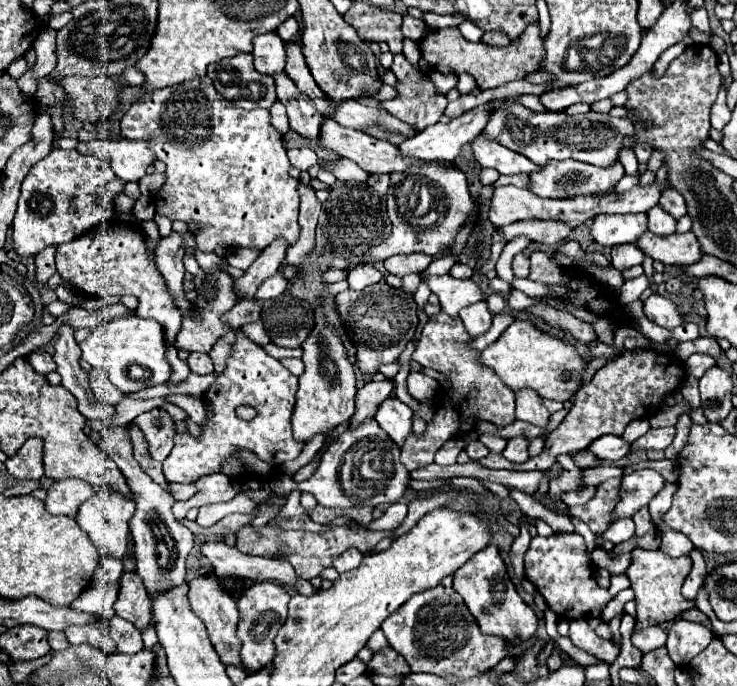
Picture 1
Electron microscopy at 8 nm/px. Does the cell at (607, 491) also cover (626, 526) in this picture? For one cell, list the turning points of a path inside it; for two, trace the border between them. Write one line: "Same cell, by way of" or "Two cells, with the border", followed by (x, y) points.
Two cells, with the border (602, 534), (604, 534), (608, 530), (608, 527), (613, 522)

